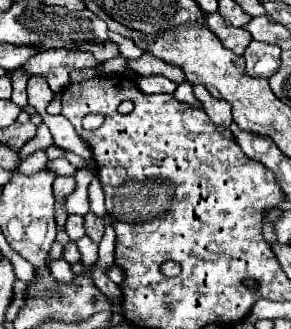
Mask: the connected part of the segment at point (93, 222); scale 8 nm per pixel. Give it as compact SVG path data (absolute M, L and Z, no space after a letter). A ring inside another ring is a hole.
M88 213L84 217L84 229L86 229L86 235L94 241L94 243L100 243L102 241L102 235L104 235L104 225L106 221L96 217L94 213Z

